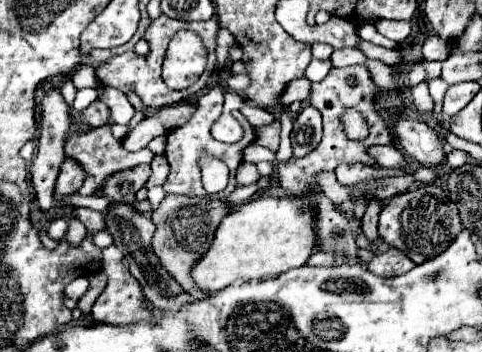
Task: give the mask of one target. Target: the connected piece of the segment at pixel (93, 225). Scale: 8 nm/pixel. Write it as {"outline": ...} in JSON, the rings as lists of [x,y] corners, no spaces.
{"outline":[[[75,208],[75,216],[85,224],[89,234],[95,234],[99,230],[107,230],[105,216],[101,212],[95,212],[95,210],[89,210],[89,208]]]}

